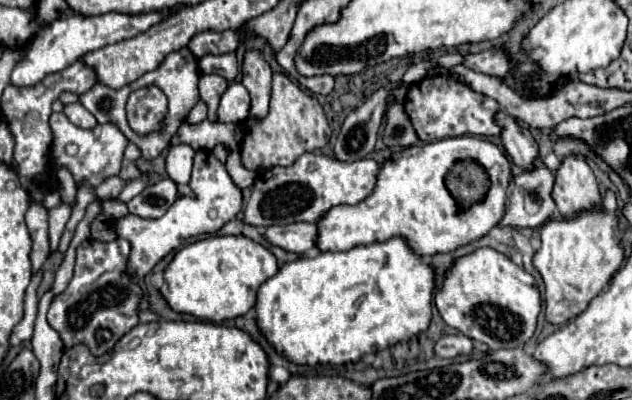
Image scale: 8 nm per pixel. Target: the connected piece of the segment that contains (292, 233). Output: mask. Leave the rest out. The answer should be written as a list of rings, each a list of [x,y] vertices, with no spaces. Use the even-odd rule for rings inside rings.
[[[290,223],[290,225],[270,225],[266,227],[264,239],[276,247],[282,247],[292,253],[304,253],[314,247],[316,241],[316,225],[314,223]]]

